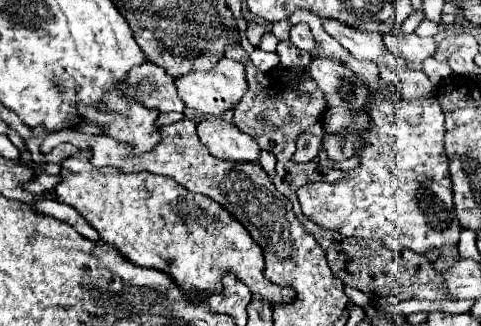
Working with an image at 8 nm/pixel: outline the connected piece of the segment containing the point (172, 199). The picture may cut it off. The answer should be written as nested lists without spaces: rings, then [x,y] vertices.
[[[79,149],[75,155],[61,163],[61,183],[55,187],[57,199],[75,207],[109,245],[115,245],[129,261],[141,267],[153,267],[167,271],[191,297],[203,299],[221,289],[221,275],[233,271],[253,293],[263,295],[267,303],[287,303],[293,299],[293,291],[277,287],[263,275],[263,251],[253,243],[247,229],[231,217],[219,203],[203,195],[193,195],[183,185],[175,183],[171,177],[153,175],[147,171],[139,173],[111,173],[103,175],[95,165],[91,165],[91,149]]]

